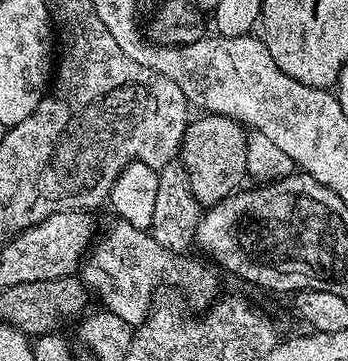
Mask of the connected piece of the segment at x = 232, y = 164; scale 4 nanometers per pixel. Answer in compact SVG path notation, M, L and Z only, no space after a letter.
M219 113L198 115L186 127L182 137L180 163L186 169L192 195L203 207L218 205L231 193L237 193L247 180L246 164L248 163L248 133L242 122L234 117L225 117Z

